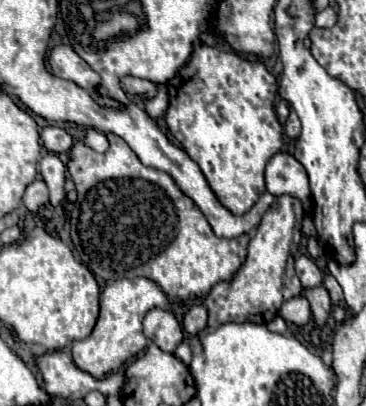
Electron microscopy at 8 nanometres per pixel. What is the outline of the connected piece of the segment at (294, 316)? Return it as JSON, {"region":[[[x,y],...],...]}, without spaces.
{"region":[[[296,296],[284,302],[280,308],[280,316],[288,322],[294,322],[296,326],[306,326],[308,324],[308,300],[304,296]]]}

